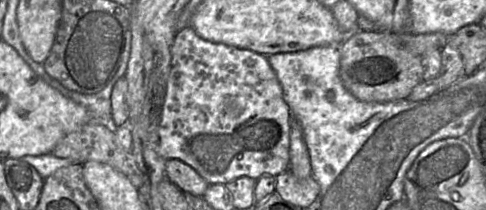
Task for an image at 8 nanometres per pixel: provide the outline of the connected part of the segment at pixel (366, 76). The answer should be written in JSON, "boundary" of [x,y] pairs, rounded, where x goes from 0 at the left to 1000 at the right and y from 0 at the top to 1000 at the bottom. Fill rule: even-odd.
{"boundary":[[[737,143],[714,167],[698,233],[702,386],[741,481],[782,490],[837,471],[850,419],[868,386],[866,262],[823,224],[809,157]]]}

